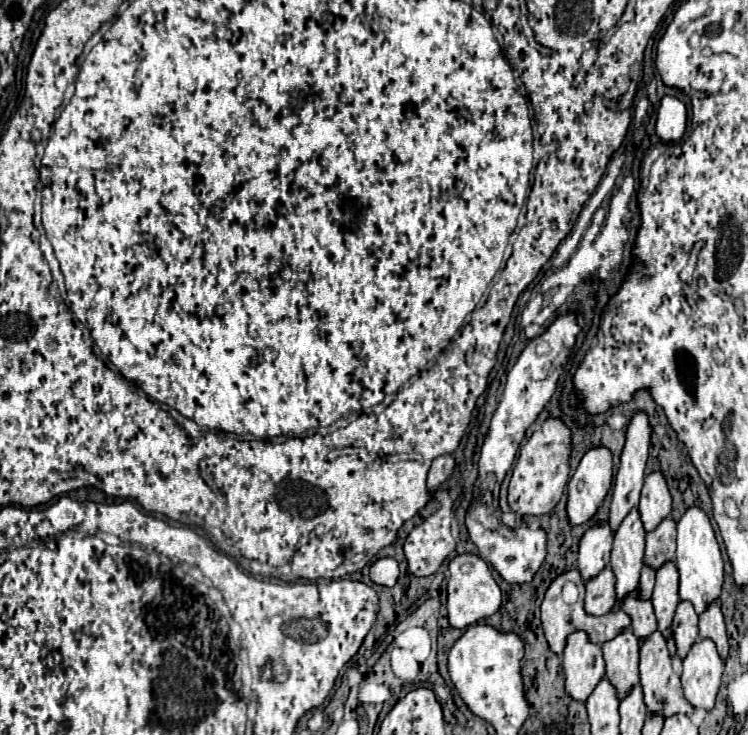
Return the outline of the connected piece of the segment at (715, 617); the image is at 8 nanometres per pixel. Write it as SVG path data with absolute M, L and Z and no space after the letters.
M719 599L709 603L709 607L699 615L699 635L703 639L711 639L717 645L719 655L725 659L729 651L727 631L725 631L725 617L719 605Z

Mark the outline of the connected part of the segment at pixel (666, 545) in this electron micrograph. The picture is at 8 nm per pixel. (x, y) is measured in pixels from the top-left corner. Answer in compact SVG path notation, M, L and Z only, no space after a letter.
M671 517L663 519L653 531L647 533L645 563L651 567L661 567L665 561L675 559L675 521Z

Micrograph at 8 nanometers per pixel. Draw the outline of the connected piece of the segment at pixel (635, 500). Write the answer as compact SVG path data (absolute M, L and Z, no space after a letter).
M637 411L633 419L629 421L625 429L625 447L621 453L621 463L619 471L615 475L615 487L613 487L613 499L611 499L611 515L609 515L609 525L615 531L619 523L627 517L627 513L639 505L639 493L643 487L643 475L645 475L645 463L649 457L649 439L651 439L651 423L645 411Z

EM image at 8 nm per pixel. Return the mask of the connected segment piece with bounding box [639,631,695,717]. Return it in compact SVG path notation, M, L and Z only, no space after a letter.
M655 631L651 635L647 635L640 645L640 685L645 693L645 705L651 713L659 713L663 717L671 717L677 713L685 713L685 715L693 715L693 707L691 703L687 703L683 689L681 689L681 681L679 675L671 669L671 657L665 645L665 637L661 635L661 631Z

